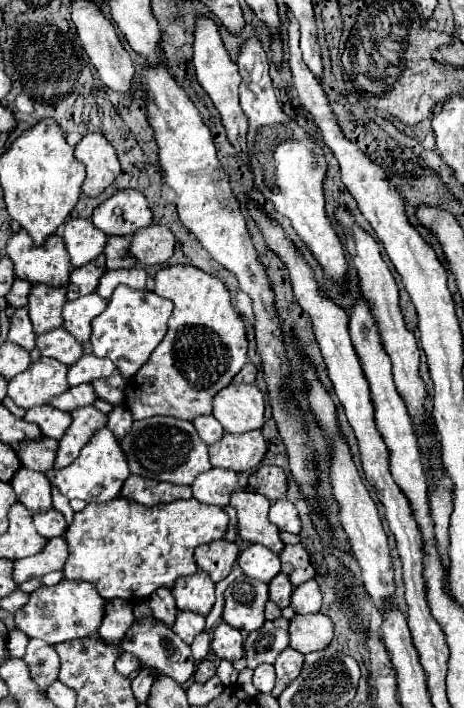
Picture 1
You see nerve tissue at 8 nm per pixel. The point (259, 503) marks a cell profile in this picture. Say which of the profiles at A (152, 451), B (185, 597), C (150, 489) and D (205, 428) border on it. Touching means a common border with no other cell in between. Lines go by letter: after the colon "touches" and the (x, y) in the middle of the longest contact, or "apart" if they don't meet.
A: apart
B: apart
C: apart
D: apart

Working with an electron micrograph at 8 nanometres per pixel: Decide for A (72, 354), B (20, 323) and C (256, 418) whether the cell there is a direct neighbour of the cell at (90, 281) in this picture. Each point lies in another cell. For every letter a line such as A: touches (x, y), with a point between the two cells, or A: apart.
A: apart
B: apart
C: apart

